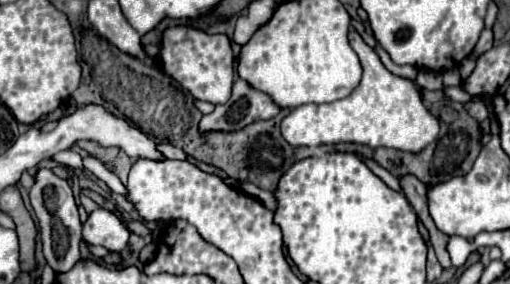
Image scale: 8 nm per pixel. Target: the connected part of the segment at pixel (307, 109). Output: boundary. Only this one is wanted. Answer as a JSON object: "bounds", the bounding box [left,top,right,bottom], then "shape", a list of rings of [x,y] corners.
{"bounds":[281,32,439,152],"shape":[[[349,32],[349,44],[357,52],[363,68],[359,86],[343,100],[329,104],[303,104],[293,108],[281,122],[283,138],[293,146],[319,146],[337,142],[367,144],[371,148],[387,146],[407,152],[419,152],[439,134],[439,120],[425,108],[419,88],[413,80],[391,74],[379,56],[365,44],[359,32]]]}

